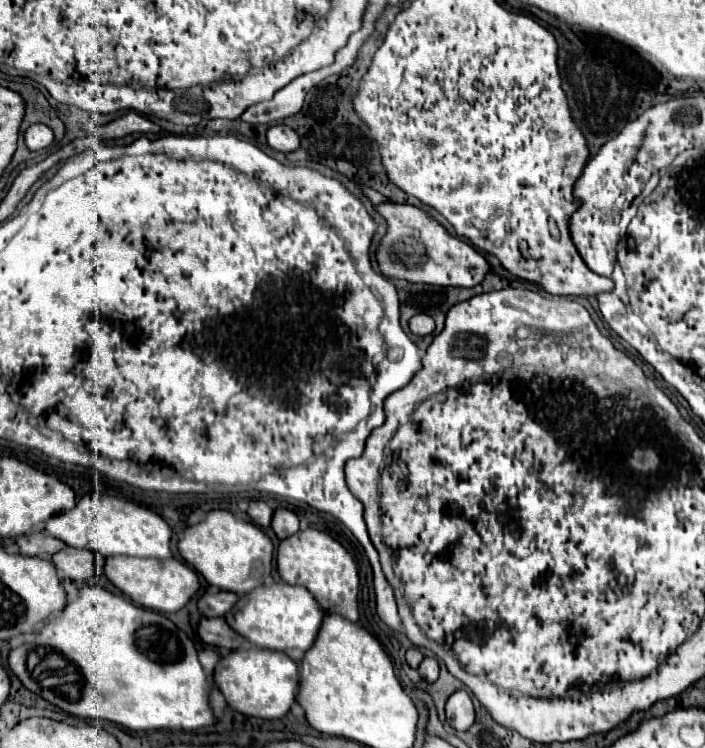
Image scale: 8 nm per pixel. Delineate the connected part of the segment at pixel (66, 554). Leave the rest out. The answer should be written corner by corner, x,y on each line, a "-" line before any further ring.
66,547
66,549
58,551
58,555
54,555
52,561
58,571
62,571
68,579
72,579
76,583
90,581
92,577
104,573
104,557
100,555
100,569
98,569
96,555
92,551
84,551
84,549

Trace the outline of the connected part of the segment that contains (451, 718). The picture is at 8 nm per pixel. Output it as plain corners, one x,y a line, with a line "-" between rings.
458,689
446,703
446,719
456,731
466,731
474,723
474,705
468,691

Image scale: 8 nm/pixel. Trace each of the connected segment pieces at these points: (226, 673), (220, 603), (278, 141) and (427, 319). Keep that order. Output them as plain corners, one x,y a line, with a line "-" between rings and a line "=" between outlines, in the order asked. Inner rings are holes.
244,647
232,651
216,665
214,681
234,711
260,719
280,719
296,703
300,687
300,669
286,653
266,649
252,651
=
212,591
200,597
198,609
206,617
224,617
228,611
232,611
232,607
236,607
236,603
238,603
238,595
230,591
=
272,125
266,133
266,139
274,151
290,153
290,151
298,149
298,135
288,125
=
420,313
420,315
414,315
412,319
410,319
410,331
414,333
414,335
430,335
432,331
434,331
434,319
430,317
430,315
426,315
426,313

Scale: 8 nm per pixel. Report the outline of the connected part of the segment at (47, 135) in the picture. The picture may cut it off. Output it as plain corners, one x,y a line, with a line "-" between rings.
42,123
30,125
26,129
26,133
24,133
24,141
26,141
28,149
32,149
32,151
38,151
38,149
48,147
52,143
52,139
54,139
52,129
46,127
46,125
42,125

